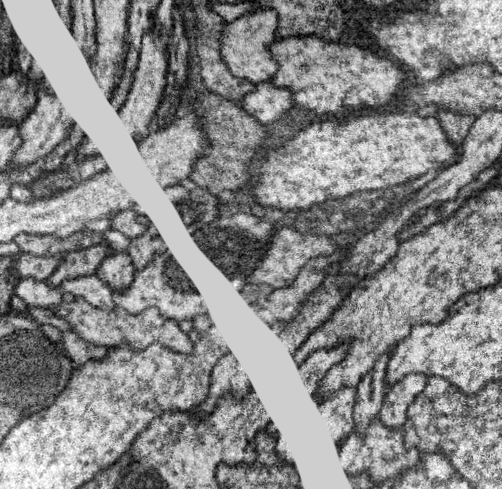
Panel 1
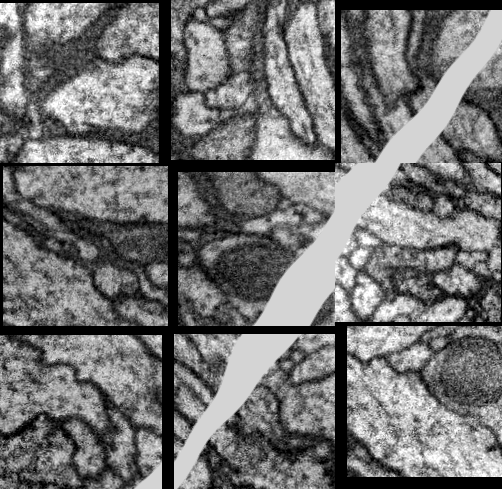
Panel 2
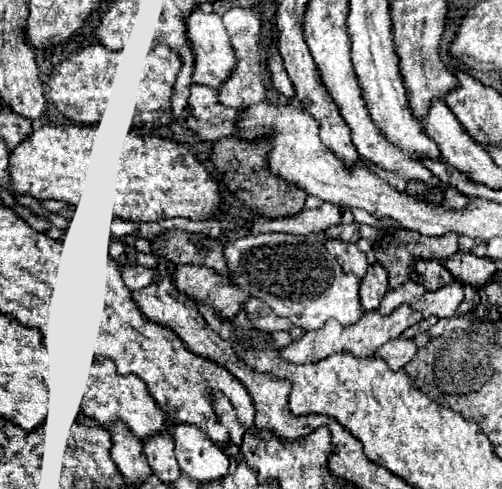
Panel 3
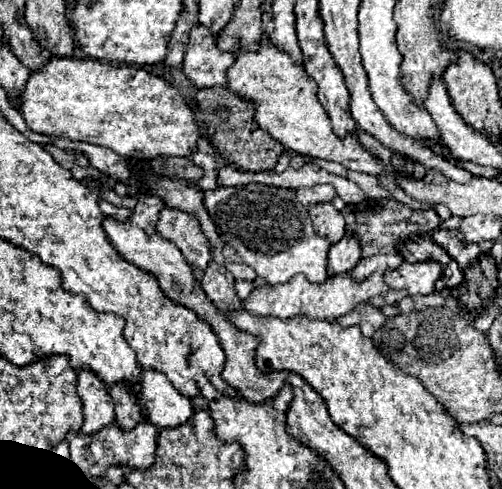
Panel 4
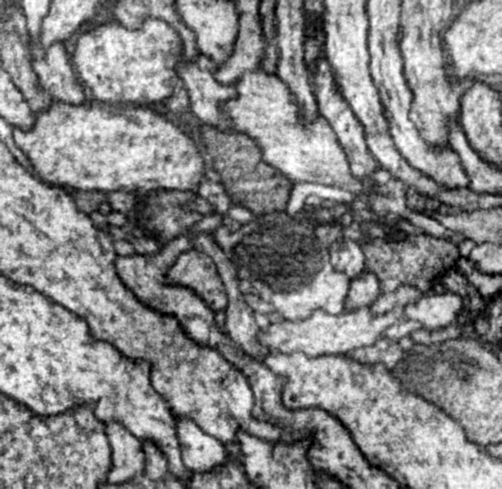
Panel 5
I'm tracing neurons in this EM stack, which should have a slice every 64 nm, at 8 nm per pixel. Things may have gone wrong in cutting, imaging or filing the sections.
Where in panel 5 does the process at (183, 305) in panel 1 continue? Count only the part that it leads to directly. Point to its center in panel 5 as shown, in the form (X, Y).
(282, 259)

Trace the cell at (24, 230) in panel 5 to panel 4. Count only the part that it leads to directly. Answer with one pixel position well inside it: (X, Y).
(14, 187)

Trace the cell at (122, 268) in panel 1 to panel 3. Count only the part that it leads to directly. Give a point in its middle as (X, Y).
(374, 287)

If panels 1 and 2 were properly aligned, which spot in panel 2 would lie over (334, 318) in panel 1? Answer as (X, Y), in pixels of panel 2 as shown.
(152, 354)

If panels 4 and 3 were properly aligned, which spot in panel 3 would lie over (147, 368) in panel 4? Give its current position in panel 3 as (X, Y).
(181, 427)

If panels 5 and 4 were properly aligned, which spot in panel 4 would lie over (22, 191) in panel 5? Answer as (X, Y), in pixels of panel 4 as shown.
(6, 141)

